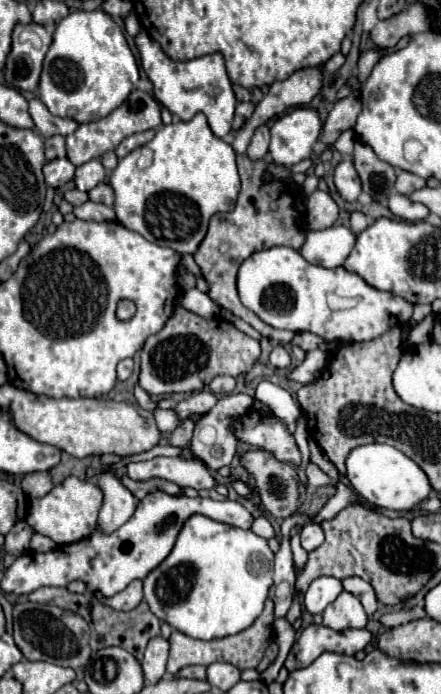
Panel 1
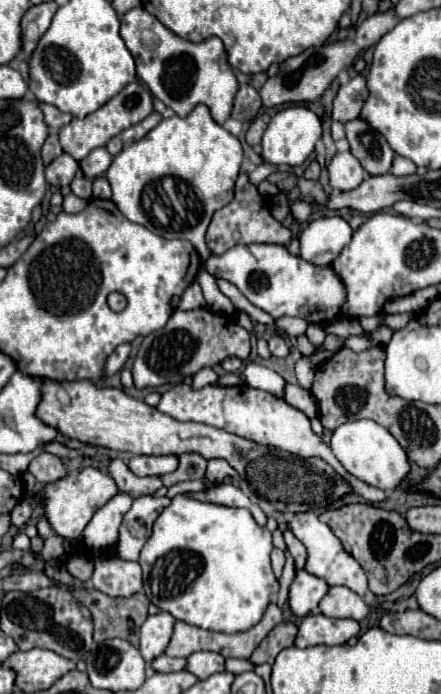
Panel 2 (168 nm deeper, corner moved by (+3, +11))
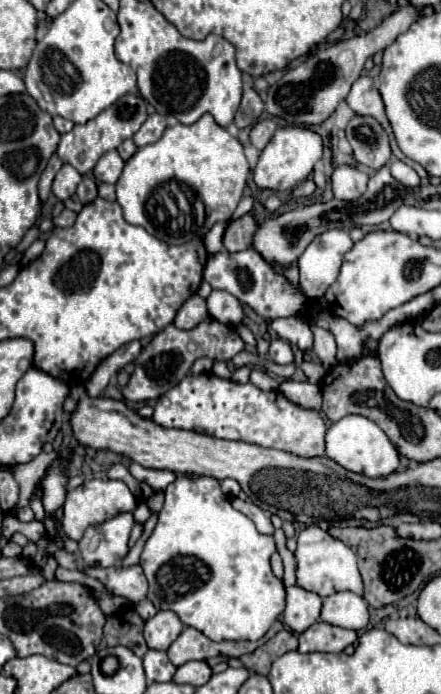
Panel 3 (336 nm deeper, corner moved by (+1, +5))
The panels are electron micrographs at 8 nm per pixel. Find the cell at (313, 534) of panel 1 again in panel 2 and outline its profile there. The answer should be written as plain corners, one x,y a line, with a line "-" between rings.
315,512
295,514
293,520
289,522
289,528
305,544
305,548
309,552
309,558
307,558
307,564
305,564
307,572
313,572
315,576
325,578
329,586
347,586
347,588
351,588
359,596
367,594
367,576
365,576
363,568
357,564
357,560
353,560
353,556
349,556
341,548
341,542
333,536
333,532
329,530
329,526
323,524
317,518

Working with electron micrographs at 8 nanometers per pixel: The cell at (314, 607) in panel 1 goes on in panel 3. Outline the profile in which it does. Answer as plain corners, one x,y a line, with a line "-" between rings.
299,586
287,588
287,608
283,612
283,624
289,626
293,634
301,634
307,626
319,620
321,598

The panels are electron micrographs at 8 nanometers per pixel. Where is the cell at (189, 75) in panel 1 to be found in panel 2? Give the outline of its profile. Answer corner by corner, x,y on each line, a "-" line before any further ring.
133,8
121,18
121,38
135,58
137,76
149,86
153,96
169,106
177,116
185,118
197,104
205,104
217,124
223,124
229,118
237,94
237,78
227,62
223,42
217,36
193,44
169,32
143,8

